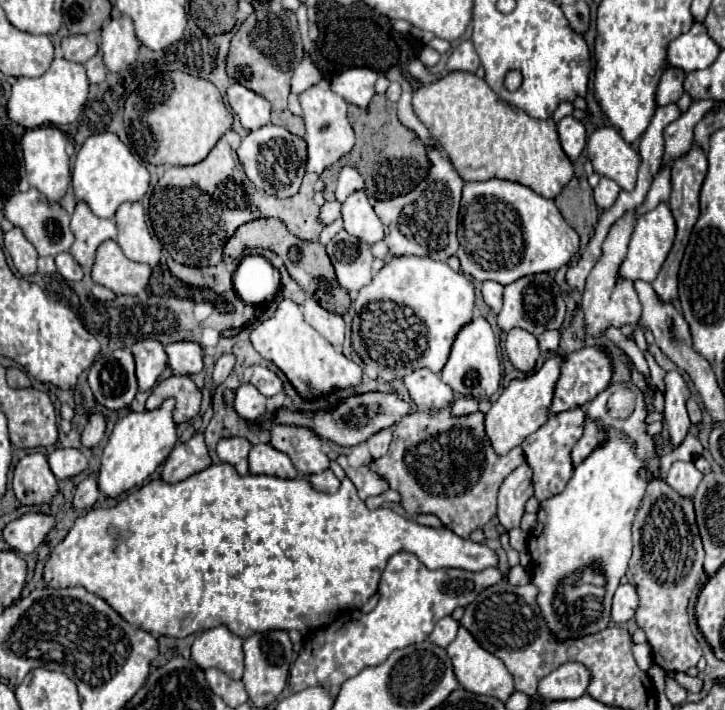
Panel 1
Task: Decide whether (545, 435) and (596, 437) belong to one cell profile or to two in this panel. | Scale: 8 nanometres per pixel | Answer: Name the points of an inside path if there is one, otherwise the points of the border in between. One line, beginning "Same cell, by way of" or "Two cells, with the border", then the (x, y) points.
Two cells, with the border (575, 467), (571, 453), (574, 449), (574, 446), (576, 445), (576, 442), (580, 440), (580, 438), (584, 435), (585, 421), (587, 417)

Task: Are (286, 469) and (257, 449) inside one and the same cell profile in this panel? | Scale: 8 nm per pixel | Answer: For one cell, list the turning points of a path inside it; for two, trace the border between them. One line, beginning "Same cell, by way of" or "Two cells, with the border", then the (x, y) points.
Same cell, by way of (286, 463), (274, 457)

